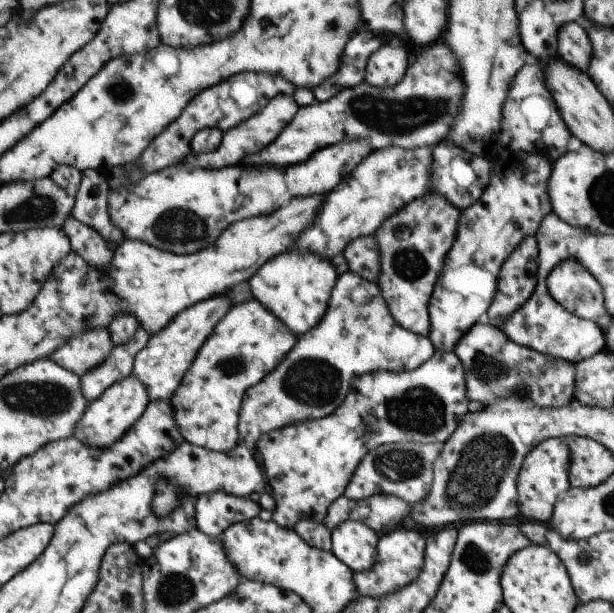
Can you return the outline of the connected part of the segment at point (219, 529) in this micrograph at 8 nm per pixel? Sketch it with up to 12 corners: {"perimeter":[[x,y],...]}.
{"perimeter":[[225,491],[196,501],[196,528],[221,537],[257,518],[259,500]]}

